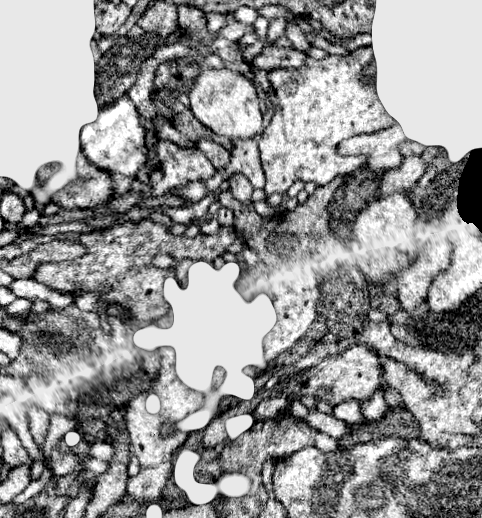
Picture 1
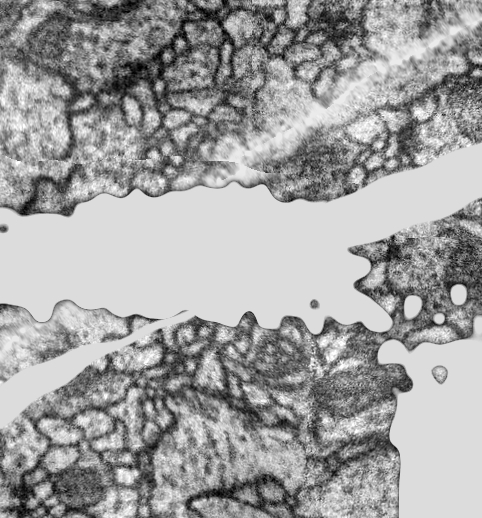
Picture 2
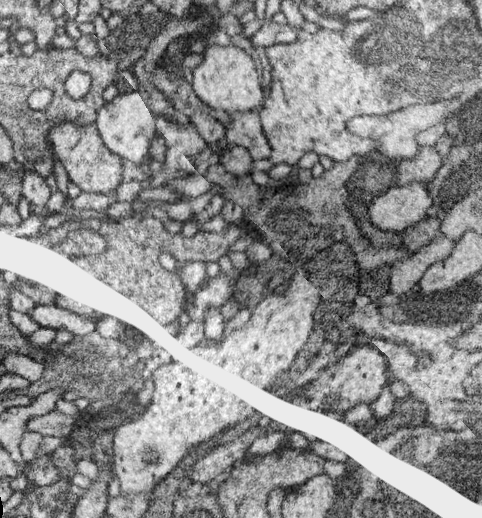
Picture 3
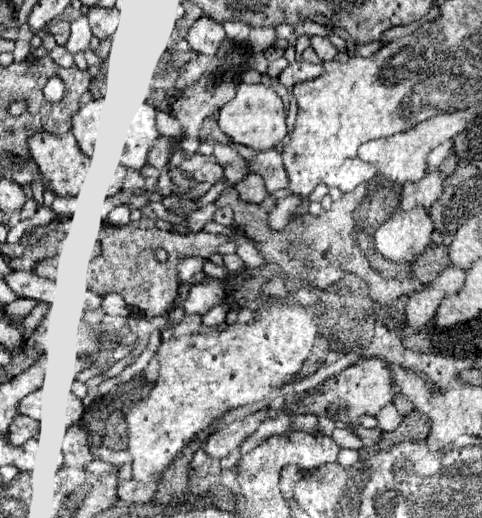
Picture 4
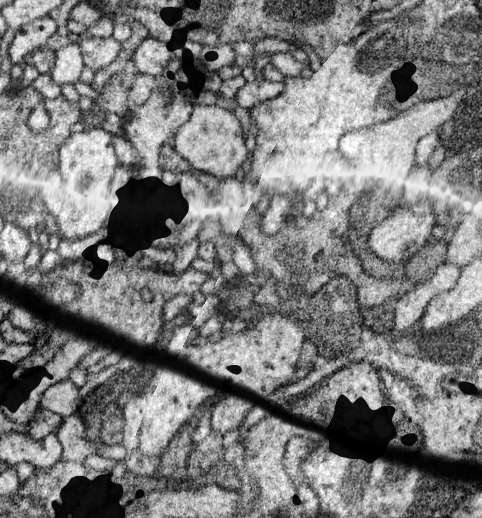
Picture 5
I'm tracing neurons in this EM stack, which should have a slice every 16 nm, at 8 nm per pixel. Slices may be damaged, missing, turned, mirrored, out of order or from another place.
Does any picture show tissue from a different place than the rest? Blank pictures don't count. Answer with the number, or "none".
2

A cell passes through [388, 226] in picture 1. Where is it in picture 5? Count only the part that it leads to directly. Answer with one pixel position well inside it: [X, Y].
[399, 239]

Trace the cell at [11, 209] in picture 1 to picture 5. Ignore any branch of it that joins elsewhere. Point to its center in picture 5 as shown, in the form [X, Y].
[14, 246]

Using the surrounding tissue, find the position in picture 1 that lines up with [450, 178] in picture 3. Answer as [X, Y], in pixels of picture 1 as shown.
[431, 187]

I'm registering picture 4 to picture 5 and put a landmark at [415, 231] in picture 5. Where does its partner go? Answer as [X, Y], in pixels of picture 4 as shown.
[414, 236]

